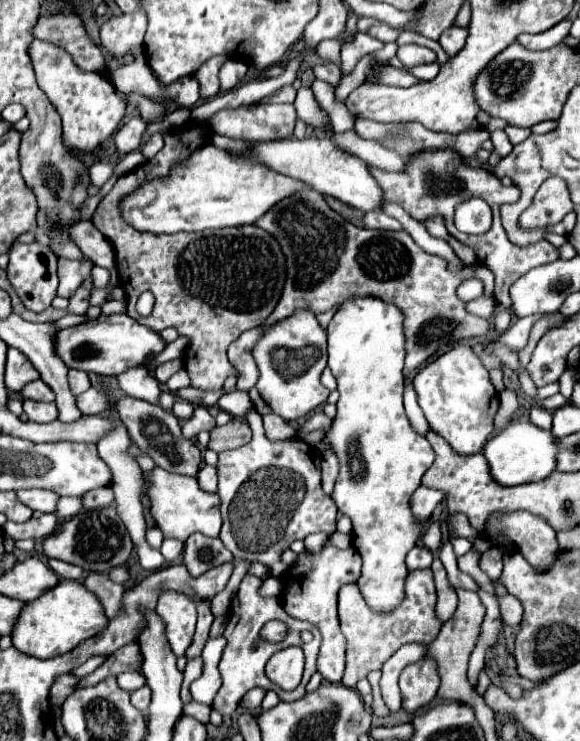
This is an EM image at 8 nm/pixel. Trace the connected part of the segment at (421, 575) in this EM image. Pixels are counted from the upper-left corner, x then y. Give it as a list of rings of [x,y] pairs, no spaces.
[[[414,570],[404,582],[404,600],[392,612],[374,612],[356,582],[344,584],[338,592],[338,620],[340,630],[346,636],[346,672],[342,684],[356,688],[356,684],[372,670],[380,670],[382,664],[404,644],[428,646],[442,628],[436,616],[436,588],[430,570]]]

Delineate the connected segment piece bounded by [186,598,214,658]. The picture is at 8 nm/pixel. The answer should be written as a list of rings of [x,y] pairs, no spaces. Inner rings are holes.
[[[208,598],[196,600],[196,608],[198,608],[198,626],[196,626],[194,642],[192,642],[192,646],[188,648],[188,652],[186,652],[188,658],[200,656],[200,652],[202,652],[202,648],[204,648],[204,642],[206,642],[206,638],[208,638],[208,632],[210,632],[212,620],[214,620],[214,614],[212,614],[212,610],[210,610],[210,600],[208,600]]]

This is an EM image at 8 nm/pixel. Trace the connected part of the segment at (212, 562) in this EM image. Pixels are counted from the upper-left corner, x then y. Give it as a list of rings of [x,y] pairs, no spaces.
[[[192,534],[184,542],[182,552],[182,564],[190,572],[192,578],[202,576],[214,566],[220,566],[224,562],[232,562],[232,554],[224,548],[220,538],[208,538],[204,534]]]

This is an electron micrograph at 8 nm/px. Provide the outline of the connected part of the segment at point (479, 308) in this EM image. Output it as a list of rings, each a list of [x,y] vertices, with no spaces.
[[[480,296],[478,300],[472,300],[472,302],[466,304],[466,308],[468,308],[470,314],[482,316],[482,318],[490,318],[494,314],[494,306],[496,306],[496,302],[492,302],[492,300],[484,298],[484,296]]]

